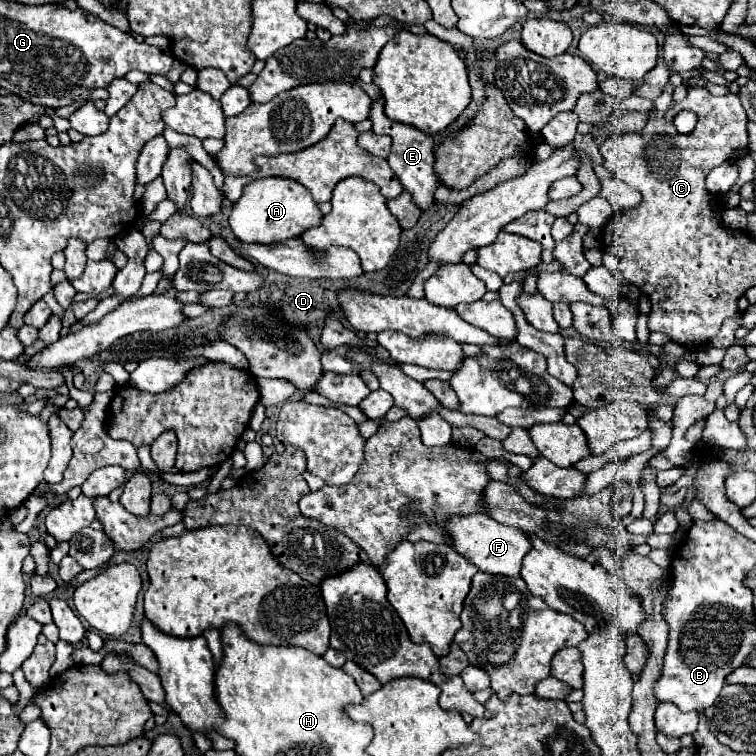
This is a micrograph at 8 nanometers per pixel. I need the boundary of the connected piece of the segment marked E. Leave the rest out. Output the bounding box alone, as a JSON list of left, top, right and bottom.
[369,94,437,210]

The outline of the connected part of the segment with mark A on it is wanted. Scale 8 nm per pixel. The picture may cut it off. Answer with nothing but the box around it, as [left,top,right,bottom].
[229,178,321,244]

